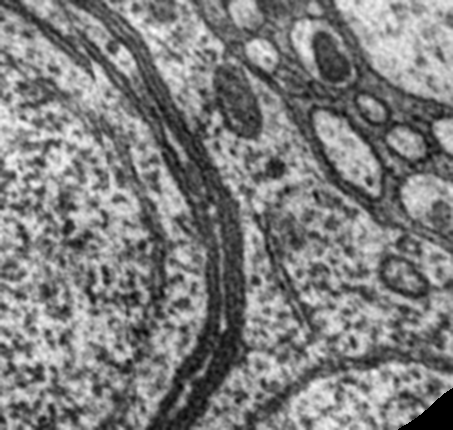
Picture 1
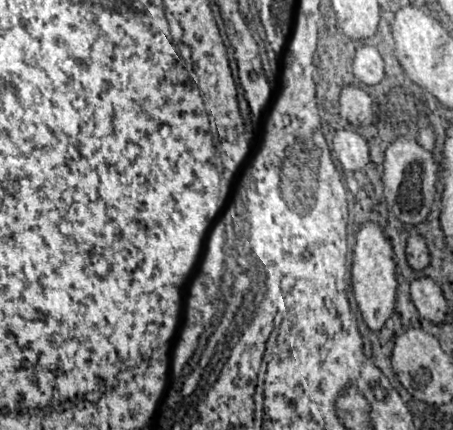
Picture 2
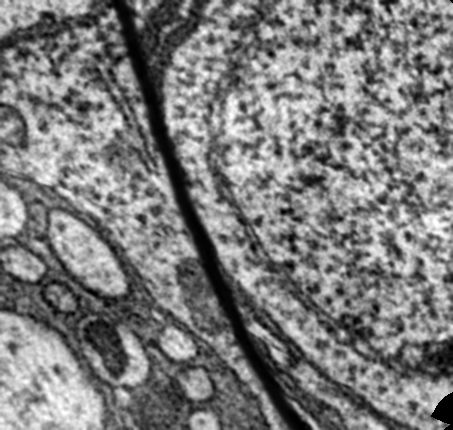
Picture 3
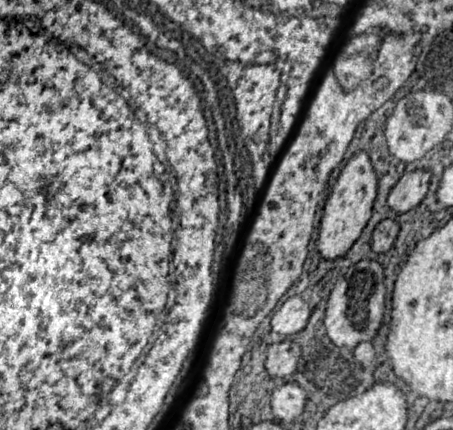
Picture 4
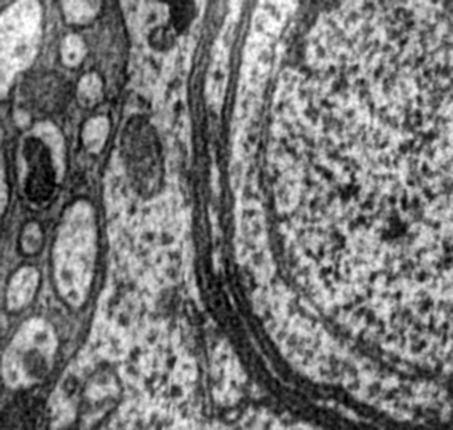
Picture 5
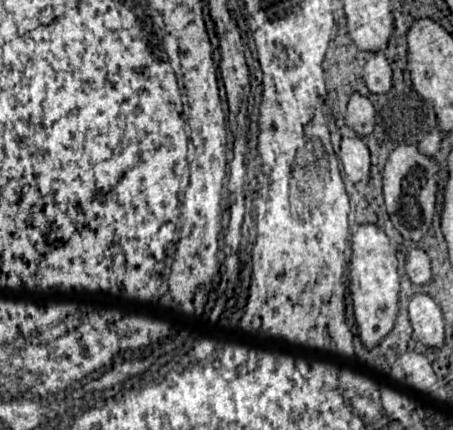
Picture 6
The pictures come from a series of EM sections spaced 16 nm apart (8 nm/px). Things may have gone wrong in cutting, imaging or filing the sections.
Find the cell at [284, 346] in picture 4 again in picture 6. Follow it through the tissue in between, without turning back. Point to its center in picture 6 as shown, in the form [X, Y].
[361, 115]

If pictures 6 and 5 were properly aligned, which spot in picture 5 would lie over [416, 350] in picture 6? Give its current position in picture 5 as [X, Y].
[31, 315]

